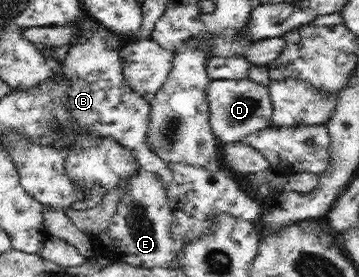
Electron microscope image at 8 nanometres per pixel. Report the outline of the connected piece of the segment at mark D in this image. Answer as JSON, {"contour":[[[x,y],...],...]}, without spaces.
{"contour":[[[250,78],[211,80],[207,90],[210,124],[215,138],[223,145],[235,143],[245,134],[259,131],[271,124],[274,103],[267,86]]]}

